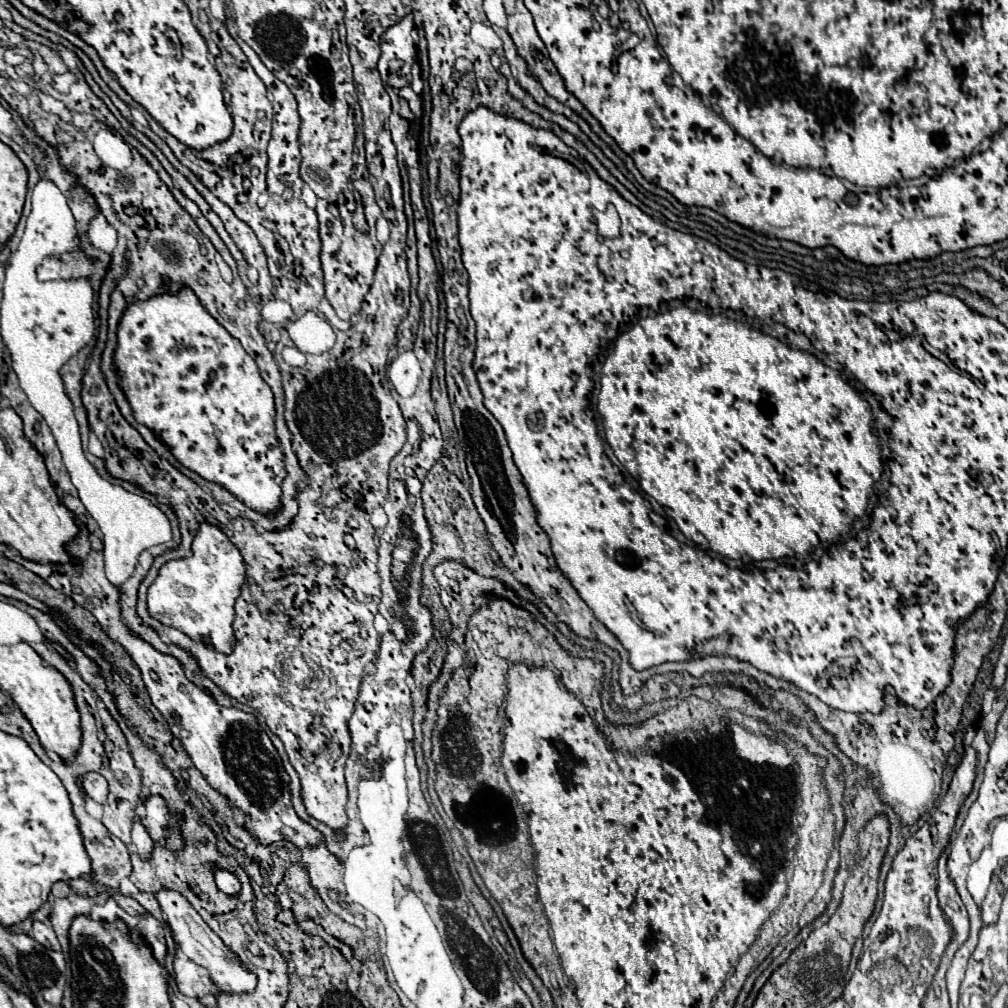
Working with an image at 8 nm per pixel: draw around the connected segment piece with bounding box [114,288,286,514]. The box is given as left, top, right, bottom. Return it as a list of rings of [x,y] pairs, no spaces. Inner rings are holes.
[[[184,288],[176,296],[160,294],[152,300],[130,304],[118,326],[114,364],[122,372],[120,386],[128,396],[136,420],[170,446],[170,452],[186,468],[224,486],[258,512],[272,514],[280,508],[280,482],[286,472],[274,432],[274,394],[242,344],[202,308],[190,288]]]

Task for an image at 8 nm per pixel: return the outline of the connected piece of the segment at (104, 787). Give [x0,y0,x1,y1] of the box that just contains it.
[82,772,108,804]

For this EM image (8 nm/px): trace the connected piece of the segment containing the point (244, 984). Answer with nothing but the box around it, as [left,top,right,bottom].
[156,890,258,994]

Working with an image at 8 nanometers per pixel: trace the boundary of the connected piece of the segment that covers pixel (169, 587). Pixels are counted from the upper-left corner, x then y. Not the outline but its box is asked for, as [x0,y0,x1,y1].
[148,524,244,652]

